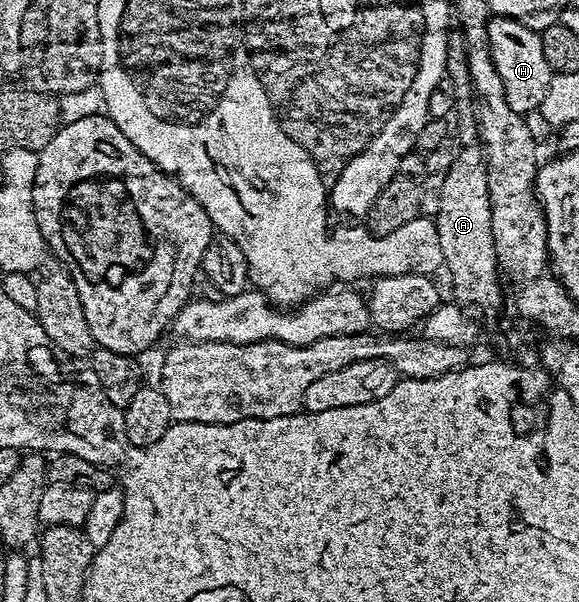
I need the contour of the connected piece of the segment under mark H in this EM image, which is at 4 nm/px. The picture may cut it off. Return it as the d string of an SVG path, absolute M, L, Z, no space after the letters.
M492 16L487 22L487 42L493 67L501 77L501 87L505 89L509 107L524 115L534 114L541 99L545 99L545 91L549 91L549 79L552 75L545 54L541 51L539 33L508 17Z

